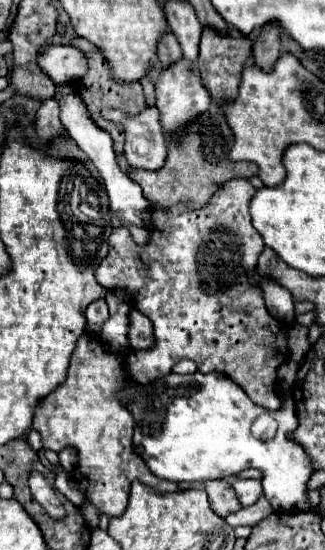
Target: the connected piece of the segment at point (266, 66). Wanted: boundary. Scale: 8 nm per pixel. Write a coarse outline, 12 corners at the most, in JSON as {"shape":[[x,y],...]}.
{"shape":[[277,24],[259,30],[253,58],[261,70],[273,70],[281,56]]}

